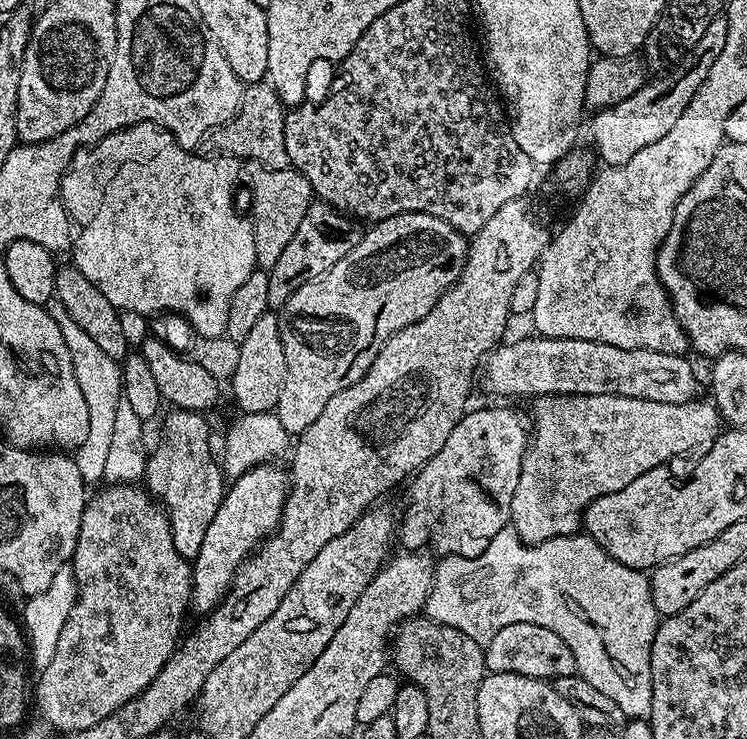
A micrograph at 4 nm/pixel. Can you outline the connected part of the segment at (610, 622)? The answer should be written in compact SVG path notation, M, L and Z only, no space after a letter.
M511 526L498 530L498 534L494 534L494 538L488 543L486 550L482 550L476 556L448 554L441 560L444 561L441 564L439 561L435 565L432 589L428 595L428 600L424 603L424 612L427 619L433 620L433 622L442 626L450 626L454 630L466 634L466 638L474 638L474 642L478 642L482 646L488 644L490 638L494 638L494 634L498 634L498 630L502 630L502 626L511 626L514 622L534 622L534 626L546 626L546 630L554 630L554 634L558 634L558 638L562 638L562 642L566 642L566 646L570 646L570 654L574 654L576 671L579 676L586 678L586 682L590 682L590 686L595 686L601 694L607 694L614 702L618 702L618 706L623 710L625 717L651 717L650 646L654 642L658 613L652 601L651 579L641 569L622 566L622 562L610 558L610 554L606 554L606 550L602 550L602 546L598 546L598 542L591 540L587 534L550 538L541 544L525 544L524 539Z

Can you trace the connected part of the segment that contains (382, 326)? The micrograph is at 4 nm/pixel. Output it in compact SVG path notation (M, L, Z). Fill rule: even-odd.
M403 212L385 220L375 221L369 228L372 229L369 232L367 229L361 235L358 246L354 246L354 250L350 250L350 254L346 254L346 258L338 258L338 262L334 262L334 266L330 266L330 270L326 270L326 274L306 282L306 286L302 286L298 290L294 290L292 297L284 303L283 308L279 309L282 351L286 353L286 382L282 382L282 395L279 396L278 406L274 411L278 422L282 422L282 426L286 426L289 434L304 432L306 426L310 426L310 422L314 422L314 418L318 418L318 414L322 414L326 402L330 402L330 398L334 398L334 394L346 390L346 386L354 386L354 382L358 382L358 378L362 378L362 374L366 374L366 370L370 370L374 358L378 358L384 343L394 334L398 334L398 330L426 318L426 314L430 314L430 310L434 310L438 298L442 298L442 294L446 294L446 290L459 278L460 272L464 269L464 263L468 257L469 237L465 236L463 232L454 230L454 226L450 226L450 222L442 222L442 218L434 218L434 214Z

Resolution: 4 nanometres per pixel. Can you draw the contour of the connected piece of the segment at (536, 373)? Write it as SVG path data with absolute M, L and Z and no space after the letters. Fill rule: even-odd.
M537 335L536 340L516 340L513 344L501 342L484 357L482 361L482 376L484 372L484 388L488 392L493 392L496 396L597 396L606 394L607 396L625 396L626 398L638 398L639 400L649 400L650 402L662 402L663 404L687 405L695 401L696 396L696 376L692 373L692 364L684 356L674 354L662 354L658 350L642 350L641 348L623 348L622 346L610 346L606 342L594 342L593 340L579 340L578 338L550 338L549 336Z

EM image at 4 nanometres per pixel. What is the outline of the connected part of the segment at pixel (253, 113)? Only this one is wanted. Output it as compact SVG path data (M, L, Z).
M261 82L247 85L235 116L222 129L222 135L232 147L231 155L244 162L256 160L267 168L289 167L284 129L285 115L286 106L278 98L272 84Z

